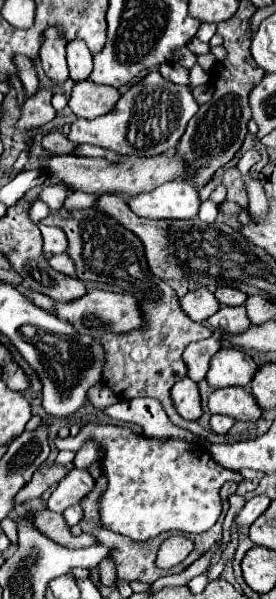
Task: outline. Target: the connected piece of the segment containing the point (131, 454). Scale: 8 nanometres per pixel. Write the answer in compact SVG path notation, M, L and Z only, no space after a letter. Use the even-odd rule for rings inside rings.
M87 423L81 427L79 435L67 439L55 439L55 445L57 449L69 449L77 453L87 441L95 441L99 445L101 451L99 463L103 475L107 477L107 489L101 493L99 499L101 525L133 541L149 541L163 531L185 531L185 533L209 531L221 515L221 497L219 497L221 485L225 481L239 483L243 479L237 471L229 471L217 465L203 443L189 443L183 439L153 439L119 425Z

